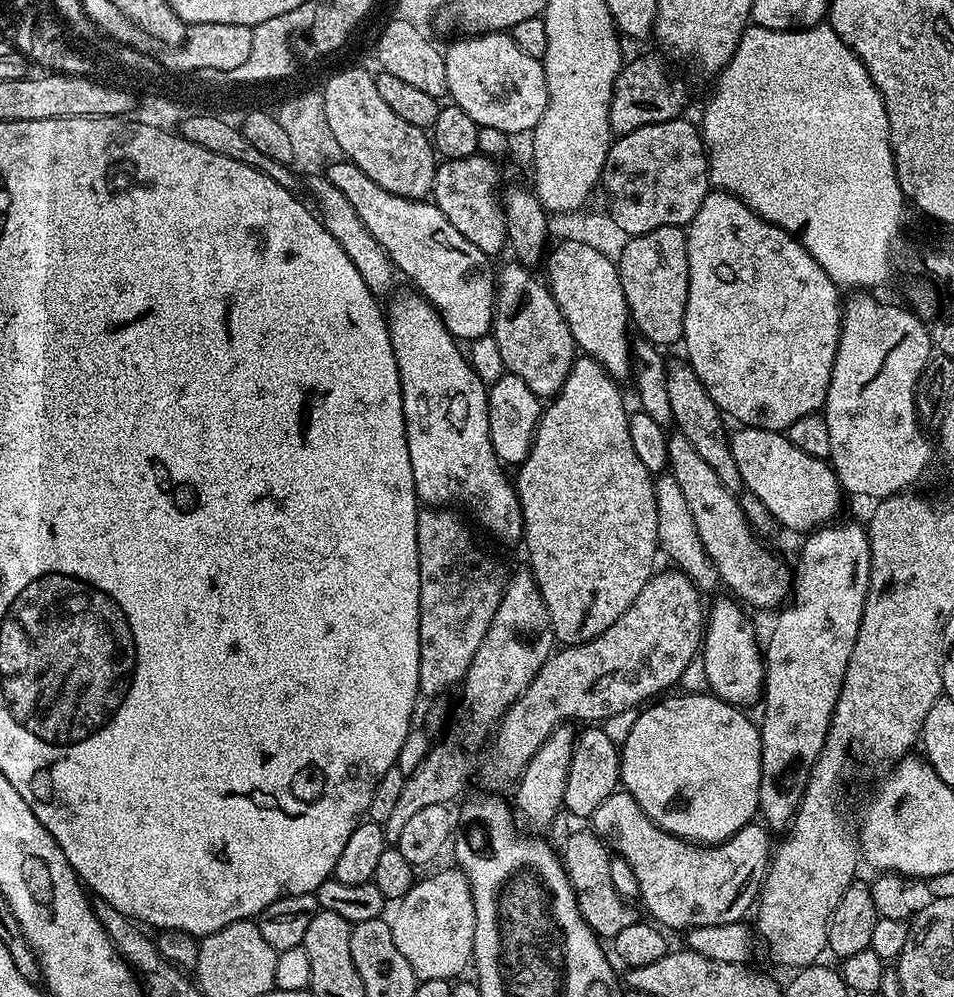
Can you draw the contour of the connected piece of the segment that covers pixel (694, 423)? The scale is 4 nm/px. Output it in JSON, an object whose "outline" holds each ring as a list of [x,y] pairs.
{"outline":[[[687,362],[669,363],[667,374],[666,387],[667,397],[670,398],[672,424],[679,432],[686,434],[686,439],[693,444],[694,450],[698,450],[698,455],[714,469],[718,478],[722,478],[722,486],[726,486],[731,492],[739,493],[742,485],[738,474],[738,462],[734,462],[730,432],[729,429],[724,429],[726,420],[720,408],[710,398],[710,394]]]}

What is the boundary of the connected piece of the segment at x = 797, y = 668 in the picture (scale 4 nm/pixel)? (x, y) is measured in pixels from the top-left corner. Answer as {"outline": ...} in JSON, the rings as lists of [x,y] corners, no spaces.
{"outline":[[[833,522],[815,529],[803,537],[800,561],[794,564],[794,591],[790,603],[779,609],[780,617],[768,636],[763,649],[764,690],[762,705],[764,717],[758,727],[762,750],[762,778],[760,779],[760,806],[763,823],[769,829],[787,829],[804,797],[808,776],[826,742],[828,727],[842,690],[846,666],[858,638],[858,626],[870,582],[870,546],[865,525]]]}

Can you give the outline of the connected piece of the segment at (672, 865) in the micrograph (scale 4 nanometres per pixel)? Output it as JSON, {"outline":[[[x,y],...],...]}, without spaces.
{"outline":[[[623,790],[610,793],[606,802],[592,812],[590,823],[591,831],[630,862],[638,878],[639,903],[644,903],[645,910],[653,916],[649,917],[665,929],[687,930],[743,921],[740,891],[752,875],[763,877],[770,863],[770,832],[763,823],[753,822],[729,840],[705,846],[659,828],[636,799]]]}

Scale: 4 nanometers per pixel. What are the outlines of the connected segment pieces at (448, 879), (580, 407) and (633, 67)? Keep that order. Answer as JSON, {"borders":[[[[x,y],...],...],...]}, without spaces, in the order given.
{"borders":[[[[459,867],[444,868],[433,876],[417,879],[415,886],[395,905],[396,913],[390,916],[394,946],[398,946],[402,958],[410,962],[414,974],[420,980],[451,981],[464,967],[472,964],[472,947],[474,946],[474,926],[476,911],[474,898],[468,885],[468,879]]],[[[587,354],[577,355],[576,361],[572,363],[570,374],[557,396],[551,397],[552,404],[540,413],[540,424],[536,428],[536,437],[532,440],[532,449],[524,463],[519,465],[520,477],[515,477],[514,487],[516,495],[520,498],[520,509],[524,519],[524,535],[522,544],[528,547],[528,560],[530,571],[536,577],[536,585],[540,587],[542,598],[546,602],[546,610],[550,610],[550,622],[561,645],[571,646],[573,644],[584,644],[588,640],[598,638],[638,598],[638,590],[646,586],[646,582],[654,574],[656,564],[656,552],[658,556],[658,510],[656,509],[656,485],[653,473],[648,472],[642,466],[641,459],[634,452],[634,445],[630,440],[630,426],[628,425],[629,409],[624,409],[624,396],[620,393],[621,388],[617,381],[609,376],[608,371],[597,360],[593,360]]],[[[652,56],[632,60],[621,67],[612,87],[612,97],[608,107],[608,127],[617,137],[630,134],[642,126],[664,123],[679,117],[688,104],[688,92],[680,80],[671,80],[668,72]]]]}

